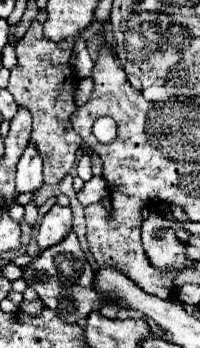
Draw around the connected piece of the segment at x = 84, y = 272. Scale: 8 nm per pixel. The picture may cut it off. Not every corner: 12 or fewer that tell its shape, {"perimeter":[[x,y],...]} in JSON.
{"perimeter":[[75,233],[23,279],[67,323],[99,309],[93,267]]}

